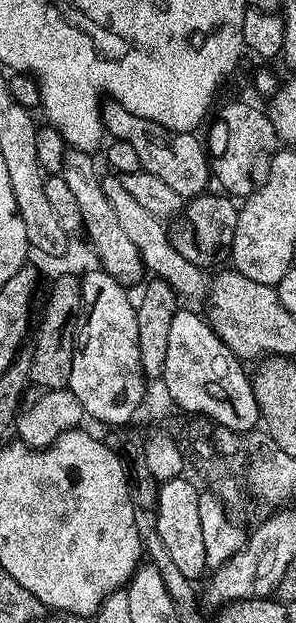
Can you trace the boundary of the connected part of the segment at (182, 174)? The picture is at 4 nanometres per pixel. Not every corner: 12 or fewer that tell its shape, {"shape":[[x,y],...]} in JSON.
{"shape":[[106,100],[106,134],[131,142],[147,173],[185,199],[208,190],[194,132],[173,132]]}

